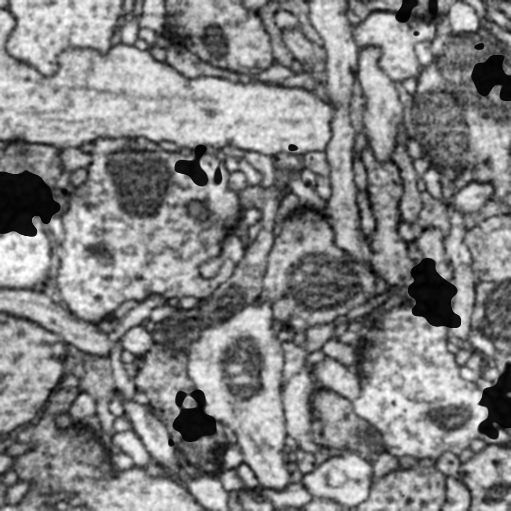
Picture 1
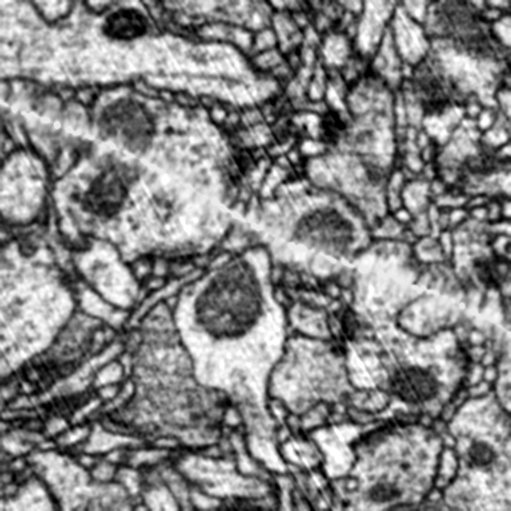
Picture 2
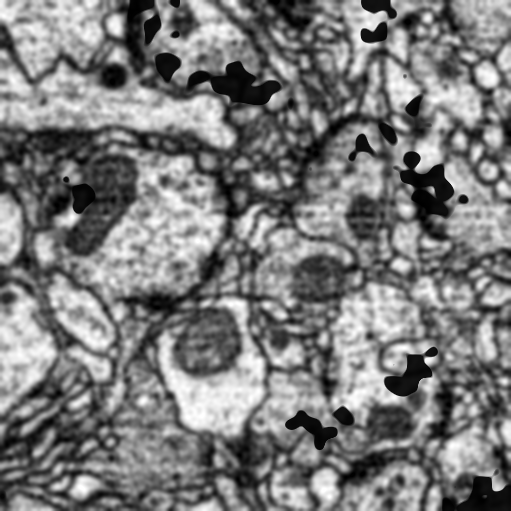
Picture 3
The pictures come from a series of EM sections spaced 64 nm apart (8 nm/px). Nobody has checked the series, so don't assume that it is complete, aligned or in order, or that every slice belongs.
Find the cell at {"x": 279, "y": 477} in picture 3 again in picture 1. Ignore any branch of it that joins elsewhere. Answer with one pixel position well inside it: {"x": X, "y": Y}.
{"x": 295, "y": 497}

